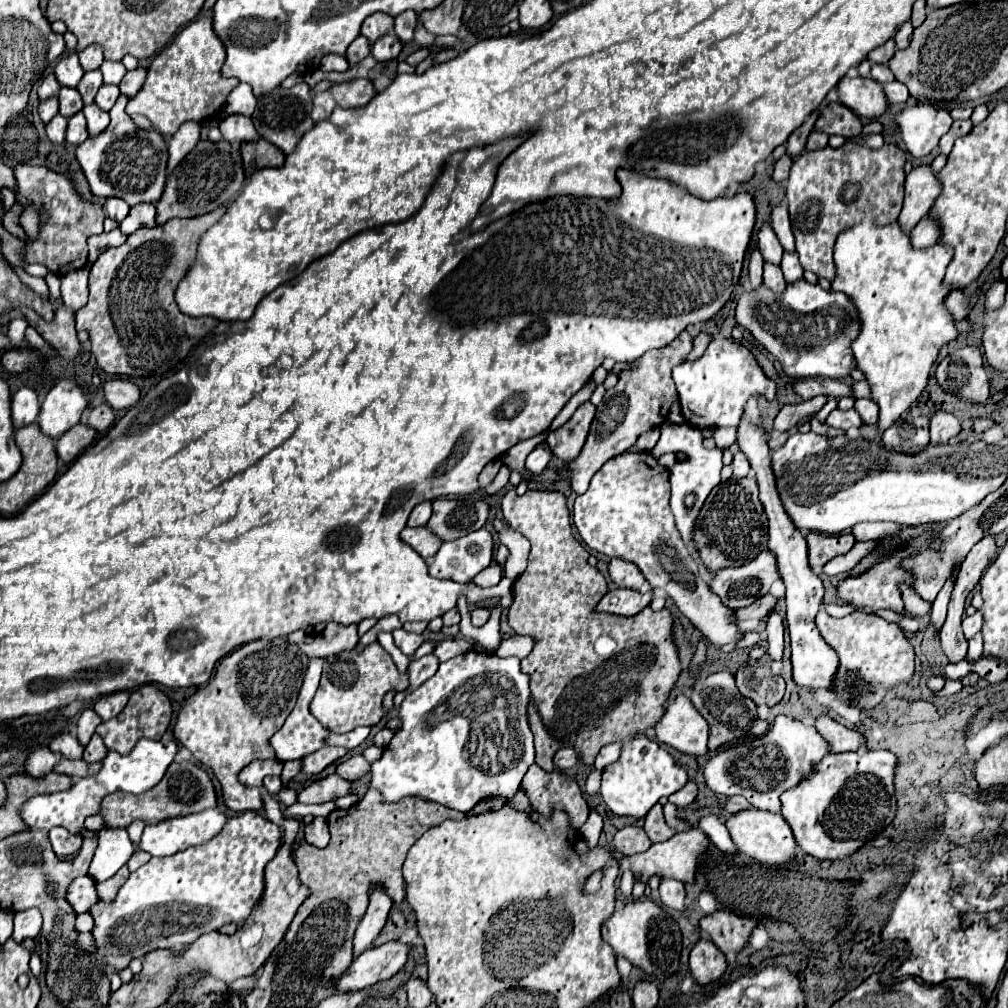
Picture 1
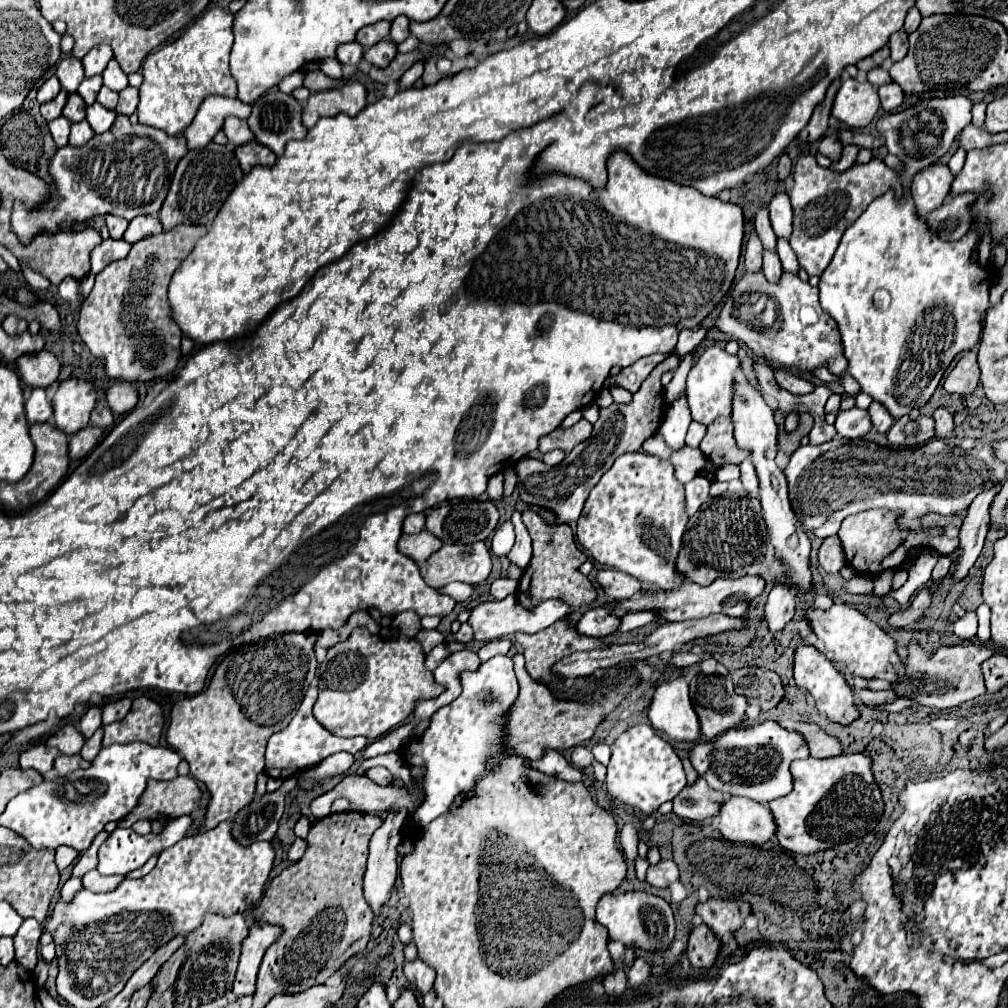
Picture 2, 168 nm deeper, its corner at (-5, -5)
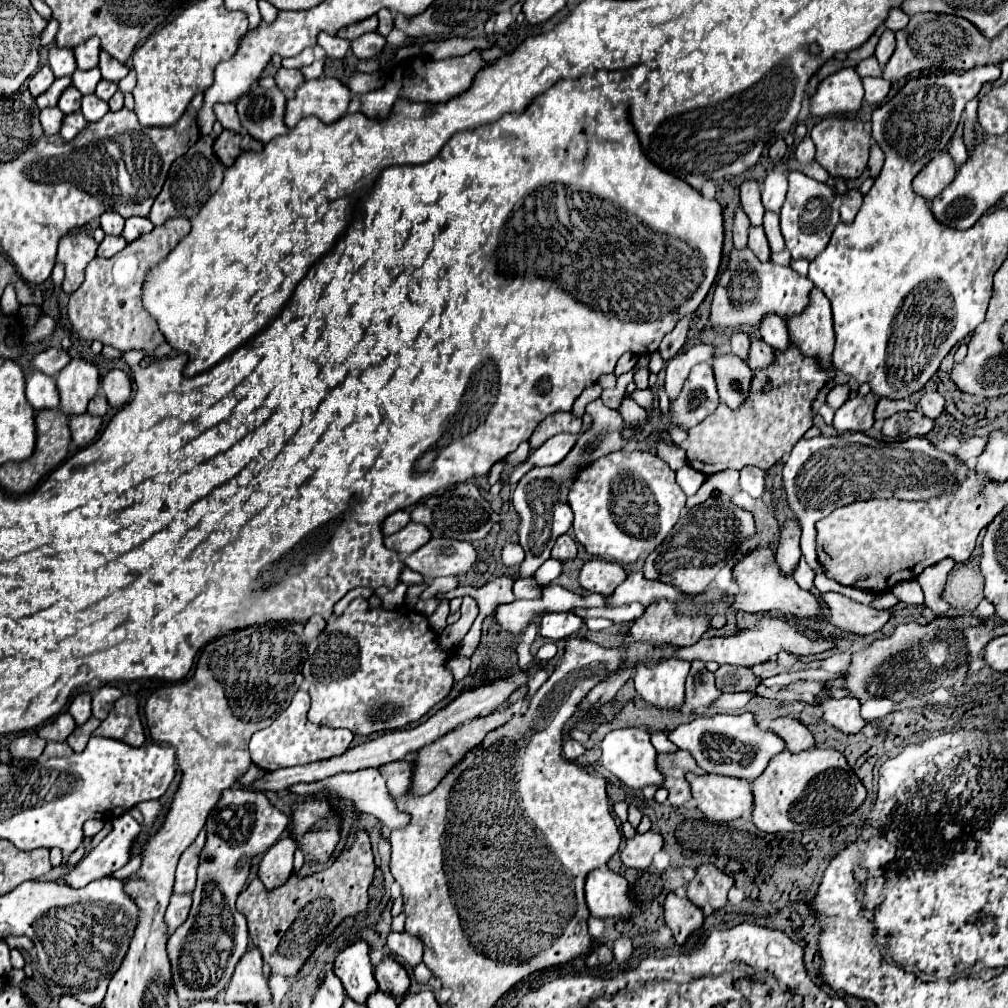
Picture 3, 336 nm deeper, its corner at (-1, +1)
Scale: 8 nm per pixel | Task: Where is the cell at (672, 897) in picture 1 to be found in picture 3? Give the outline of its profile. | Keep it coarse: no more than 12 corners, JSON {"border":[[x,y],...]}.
{"border":[[656,831],[626,839],[620,861],[632,869],[646,869],[662,849]]}

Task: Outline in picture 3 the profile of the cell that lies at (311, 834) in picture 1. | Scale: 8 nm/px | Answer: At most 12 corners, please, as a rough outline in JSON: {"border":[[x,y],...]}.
{"border":[[280,839],[264,853],[258,879],[268,891],[292,875],[296,845]]}

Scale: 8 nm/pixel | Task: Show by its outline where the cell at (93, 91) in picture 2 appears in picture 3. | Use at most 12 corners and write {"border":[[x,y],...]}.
{"border":[[100,69],[76,71],[72,85],[82,93],[94,93]]}

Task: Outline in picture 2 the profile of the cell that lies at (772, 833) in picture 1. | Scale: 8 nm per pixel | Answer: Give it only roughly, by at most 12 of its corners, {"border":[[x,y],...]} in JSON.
{"border":[[732,797],[718,823],[732,843],[776,839],[770,807]]}

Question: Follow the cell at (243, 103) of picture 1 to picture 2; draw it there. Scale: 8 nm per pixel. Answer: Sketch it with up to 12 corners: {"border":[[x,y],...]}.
{"border":[[236,97],[204,99],[184,129],[188,151],[206,147],[226,117],[248,119]]}

